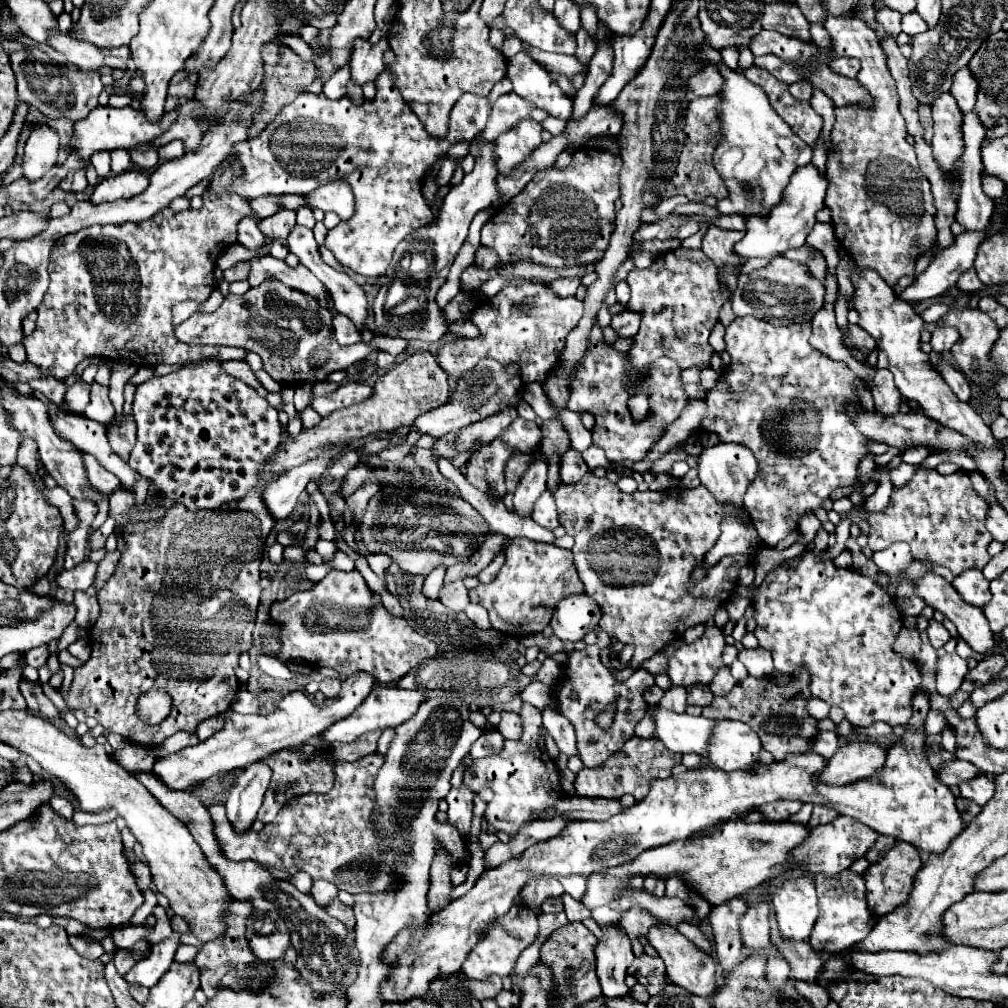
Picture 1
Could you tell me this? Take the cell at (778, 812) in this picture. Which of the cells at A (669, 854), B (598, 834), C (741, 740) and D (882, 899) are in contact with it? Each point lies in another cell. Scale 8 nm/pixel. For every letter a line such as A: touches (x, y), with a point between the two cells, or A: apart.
A: touches (776, 822)
B: touches (780, 799)
C: apart
D: apart

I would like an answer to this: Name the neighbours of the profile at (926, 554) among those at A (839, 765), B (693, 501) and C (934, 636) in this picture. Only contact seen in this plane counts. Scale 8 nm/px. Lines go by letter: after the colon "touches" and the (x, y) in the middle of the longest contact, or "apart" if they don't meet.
A: apart
B: apart
C: apart

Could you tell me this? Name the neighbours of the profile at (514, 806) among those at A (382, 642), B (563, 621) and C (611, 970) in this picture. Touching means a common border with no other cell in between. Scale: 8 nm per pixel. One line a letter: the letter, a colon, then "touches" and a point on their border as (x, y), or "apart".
A: apart
B: apart
C: apart

